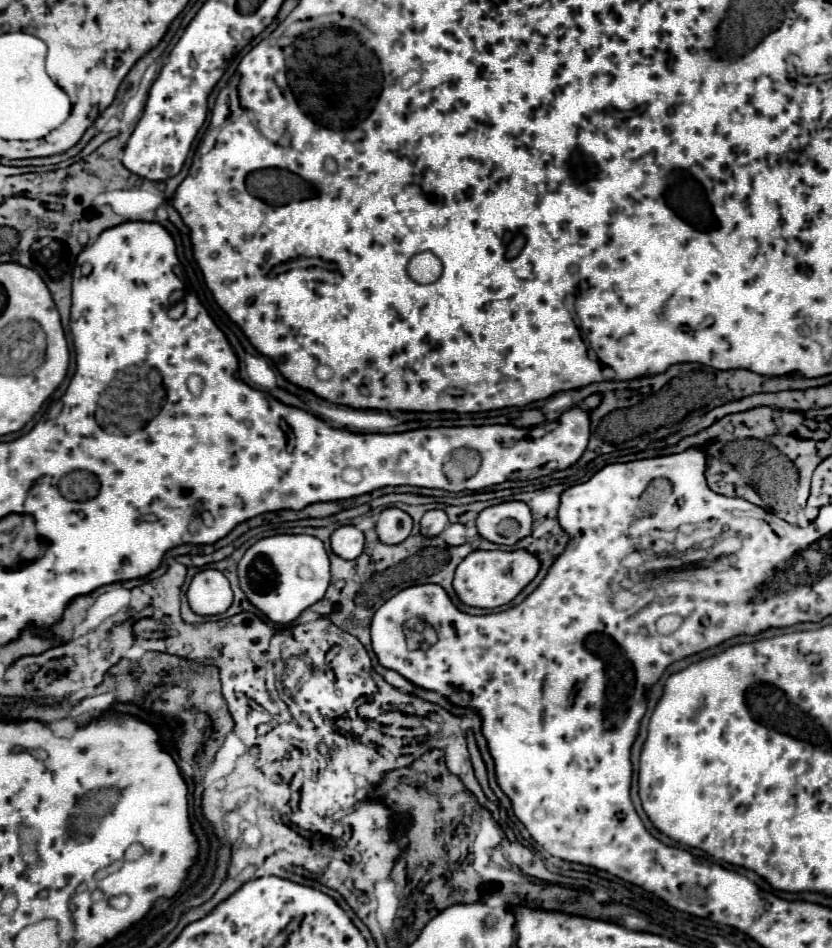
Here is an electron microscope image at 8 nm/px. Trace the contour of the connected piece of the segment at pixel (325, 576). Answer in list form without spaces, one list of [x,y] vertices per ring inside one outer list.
[[[276,534],[258,540],[238,562],[240,588],[272,622],[288,624],[302,610],[322,600],[330,584],[330,562],[324,544],[306,534]]]

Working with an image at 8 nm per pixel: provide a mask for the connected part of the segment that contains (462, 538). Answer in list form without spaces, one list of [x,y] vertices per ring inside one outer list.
[[[450,524],[440,536],[448,546],[460,546],[462,542],[466,542],[466,528],[462,524]]]

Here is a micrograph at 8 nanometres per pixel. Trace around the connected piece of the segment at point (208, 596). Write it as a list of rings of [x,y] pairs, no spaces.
[[[200,570],[188,586],[188,602],[196,614],[222,614],[232,604],[232,590],[226,576],[218,570]]]

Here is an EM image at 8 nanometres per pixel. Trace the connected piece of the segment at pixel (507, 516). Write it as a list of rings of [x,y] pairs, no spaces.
[[[502,502],[484,508],[476,518],[476,526],[482,538],[494,544],[512,546],[530,534],[532,512],[524,502]]]

